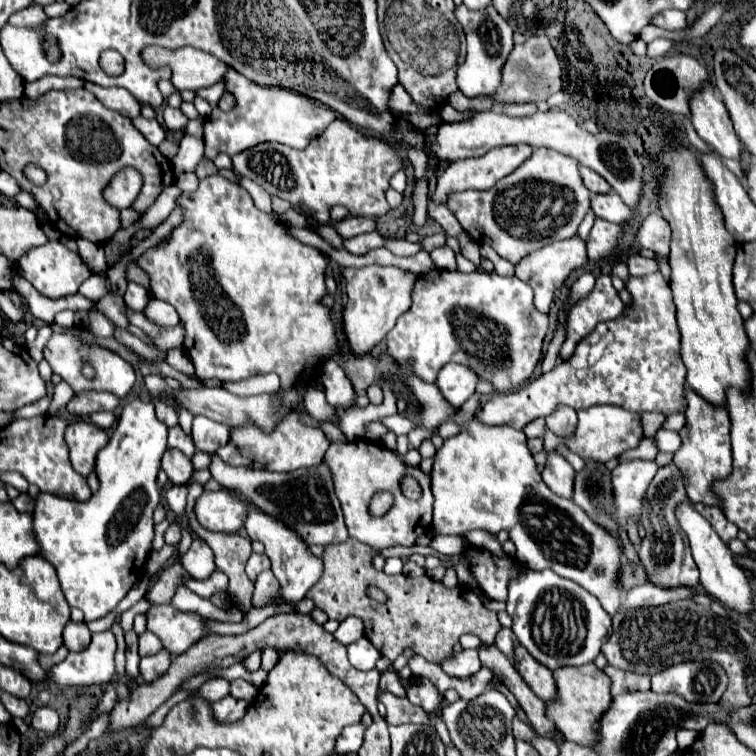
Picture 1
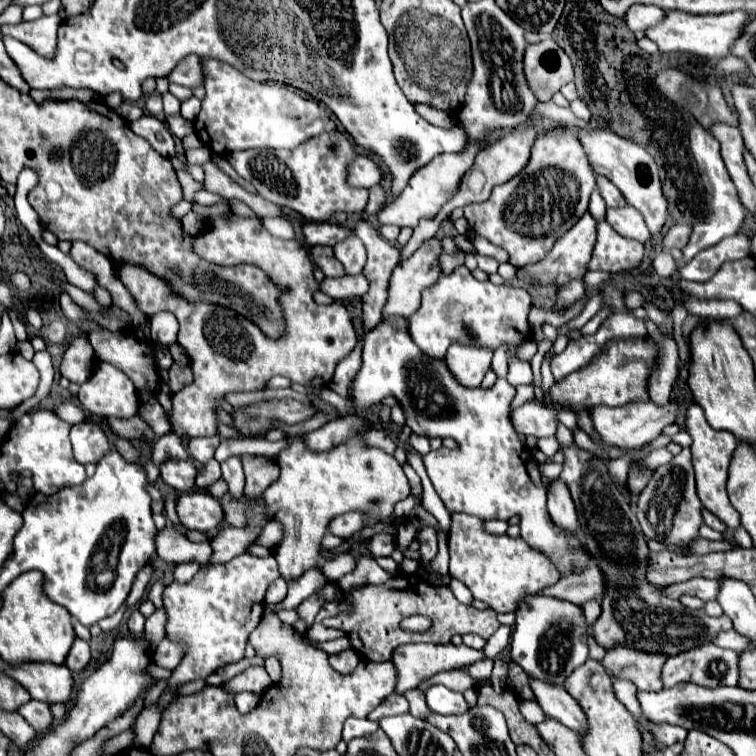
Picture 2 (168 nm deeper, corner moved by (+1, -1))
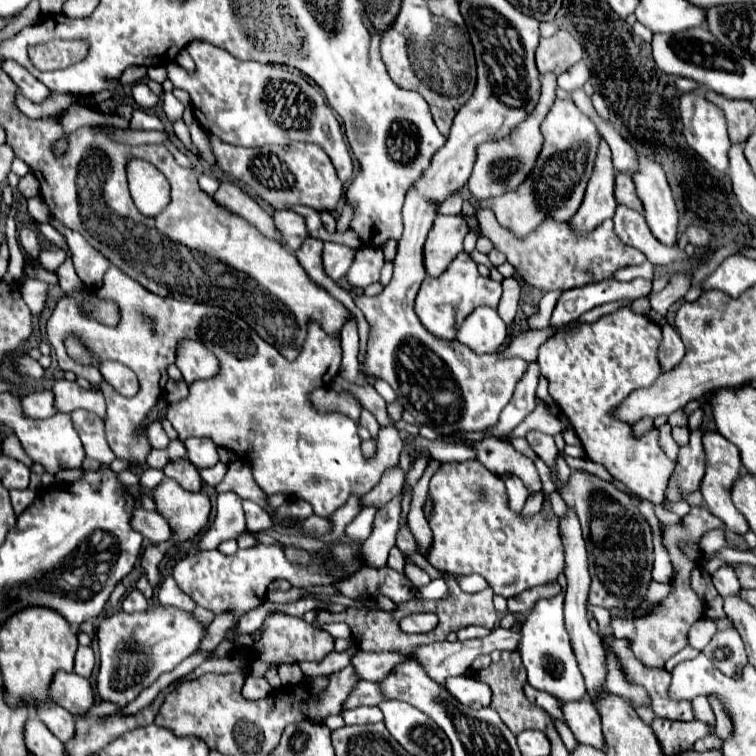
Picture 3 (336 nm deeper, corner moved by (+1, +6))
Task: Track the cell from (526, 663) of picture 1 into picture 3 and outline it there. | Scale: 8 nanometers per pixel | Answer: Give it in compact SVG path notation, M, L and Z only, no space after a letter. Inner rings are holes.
M587 700L567 702L567 704L563 704L563 712L565 712L571 732L575 734L575 738L581 744L589 744L597 750L605 748L605 740L603 740L603 732L601 732L601 716L599 716L597 708L591 706L591 702L587 702Z

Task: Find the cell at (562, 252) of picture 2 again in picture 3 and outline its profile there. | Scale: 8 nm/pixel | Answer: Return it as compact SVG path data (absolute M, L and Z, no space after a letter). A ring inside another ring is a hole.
M603 140L599 146L593 174L585 190L583 204L577 210L575 218L571 218L571 224L575 230L585 234L585 232L591 232L599 222L613 218L617 208L613 188L615 188L615 168L611 162L611 150Z

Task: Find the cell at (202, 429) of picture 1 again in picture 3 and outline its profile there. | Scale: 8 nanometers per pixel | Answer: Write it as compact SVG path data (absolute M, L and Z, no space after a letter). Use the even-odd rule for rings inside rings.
M187 438L183 444L187 448L187 460L197 470L211 468L211 466L215 466L219 462L217 448L209 438Z

